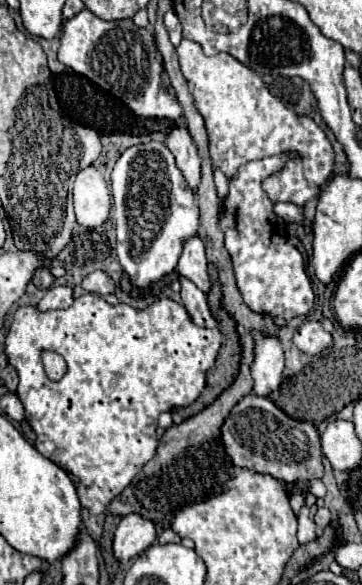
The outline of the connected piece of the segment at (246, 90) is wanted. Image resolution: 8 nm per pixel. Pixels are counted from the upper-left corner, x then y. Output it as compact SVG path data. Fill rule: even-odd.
M187 38L177 46L177 54L185 80L193 84L195 106L205 120L213 166L231 180L245 162L295 152L297 156L287 158L285 166L277 174L265 178L263 190L273 202L291 202L301 208L315 198L333 172L335 152L313 118L299 116L287 108L267 90L263 80L251 68L243 66L231 54L223 52L205 56L201 46Z

